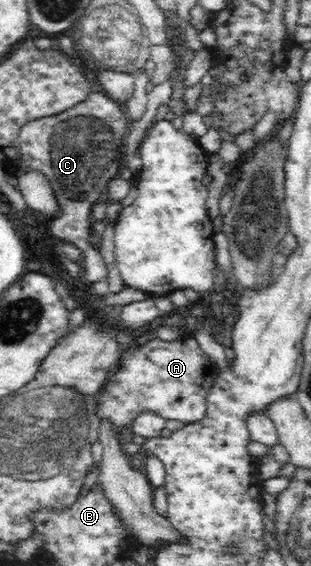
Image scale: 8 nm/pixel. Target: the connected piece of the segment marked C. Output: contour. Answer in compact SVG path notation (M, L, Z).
M100 90L89 93L87 99L76 103L71 109L61 113L27 122L21 129L17 146L25 167L43 173L50 182L50 187L56 197L56 204L59 206L57 213L51 217L48 228L55 237L73 243L75 248L82 251L83 273L90 276L91 284L99 283L98 277L104 277L103 283L109 279L109 269L103 261L101 254L97 252L96 246L90 242L89 235L92 235L92 220L81 219L89 217L93 211L93 205L107 196L108 183L115 177L119 177L122 162L128 158L129 148L126 145L125 137L128 134L130 119L128 114L121 111L115 100L100 92Z

